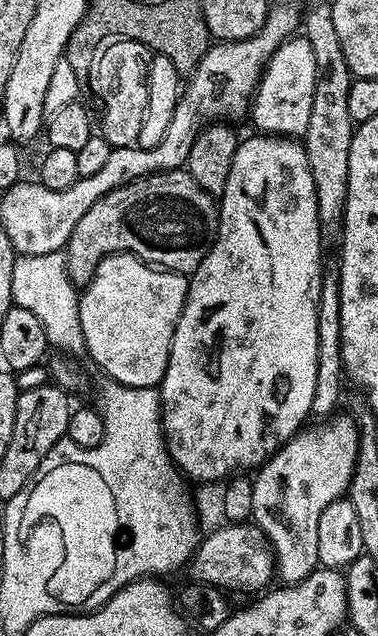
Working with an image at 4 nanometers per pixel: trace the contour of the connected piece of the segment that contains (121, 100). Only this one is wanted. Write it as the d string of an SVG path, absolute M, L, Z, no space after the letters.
M121 37L108 41L98 52L98 60L92 65L90 92L100 97L104 103L101 112L103 129L101 136L111 144L111 148L135 145L141 135L141 119L145 119L145 107L149 99L149 67L152 50L145 43Z

